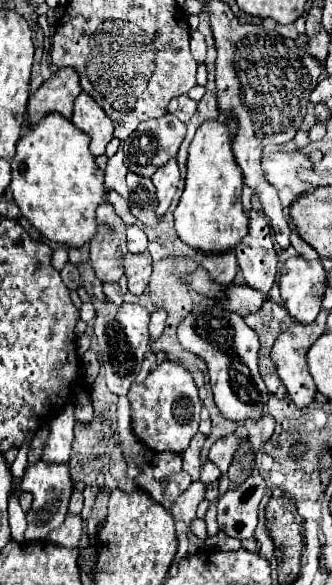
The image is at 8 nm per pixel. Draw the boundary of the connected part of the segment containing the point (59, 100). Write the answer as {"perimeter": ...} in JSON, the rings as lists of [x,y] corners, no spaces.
{"perimeter":[[[62,68],[56,74],[52,74],[50,80],[46,80],[36,92],[28,98],[28,124],[36,126],[46,114],[58,112],[66,118],[72,116],[72,104],[76,96],[82,92],[80,80],[76,70]]]}

